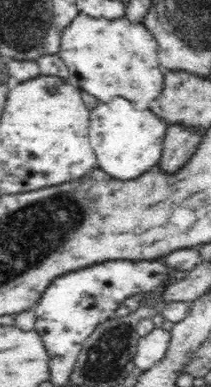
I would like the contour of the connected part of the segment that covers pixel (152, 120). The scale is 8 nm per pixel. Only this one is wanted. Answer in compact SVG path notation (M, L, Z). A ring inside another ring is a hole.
M118 96L107 103L99 103L91 112L88 138L94 148L97 168L117 180L131 180L158 165L162 158L168 121L152 110L133 110L133 104Z

